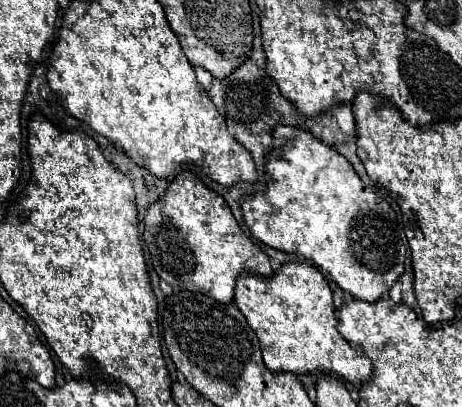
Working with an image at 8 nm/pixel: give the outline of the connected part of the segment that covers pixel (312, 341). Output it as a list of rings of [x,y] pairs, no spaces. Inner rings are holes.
[[[286,263],[278,273],[272,277],[262,277],[254,271],[244,271],[236,279],[236,293],[234,303],[246,317],[248,325],[254,329],[260,347],[264,365],[270,373],[294,373],[294,375],[310,375],[310,373],[336,373],[340,379],[360,385],[370,381],[372,377],[372,363],[362,353],[362,349],[350,345],[336,329],[336,309],[332,303],[332,289],[326,277],[308,263]]]

